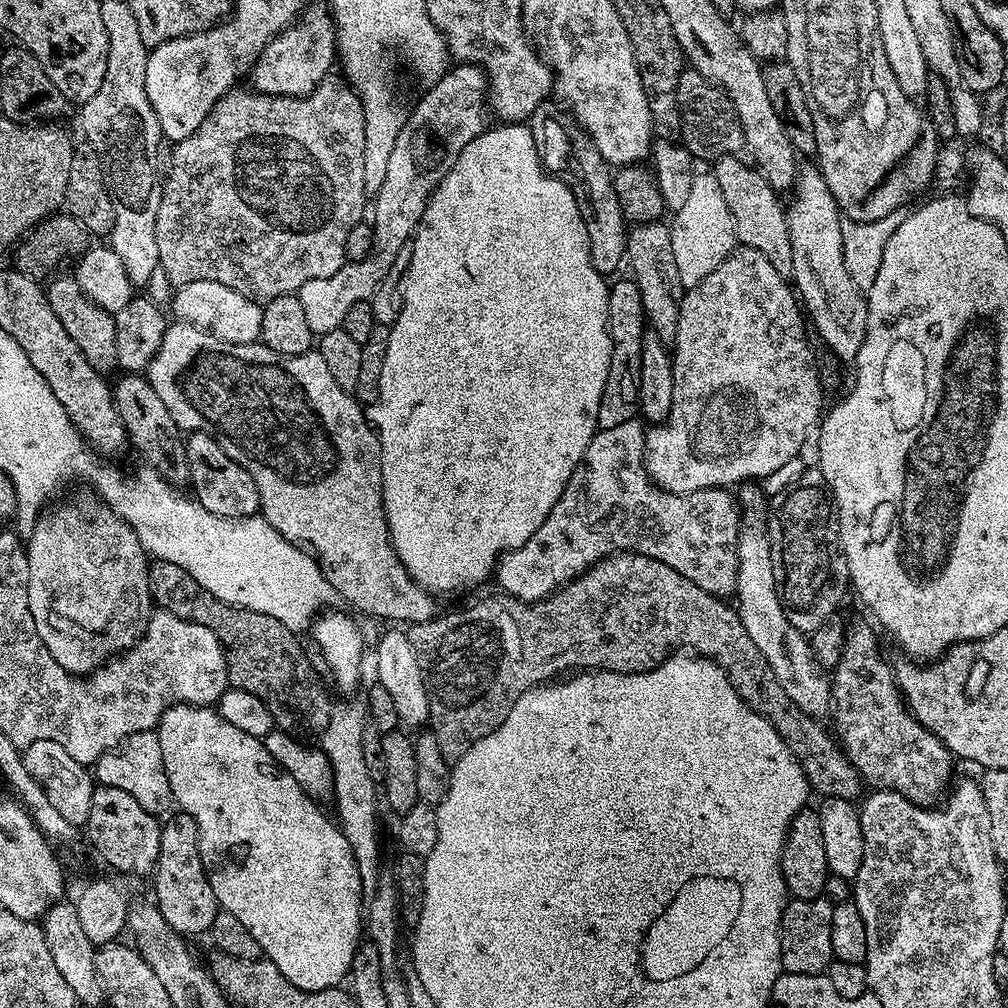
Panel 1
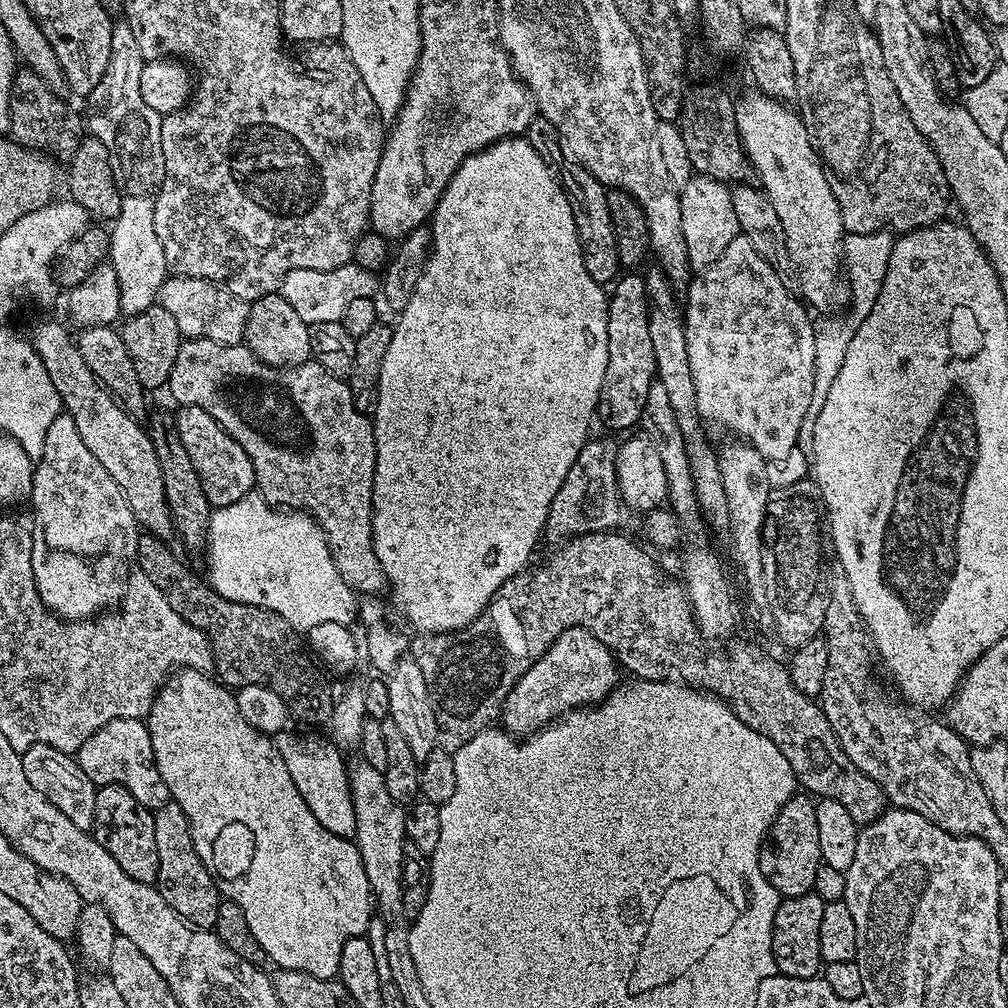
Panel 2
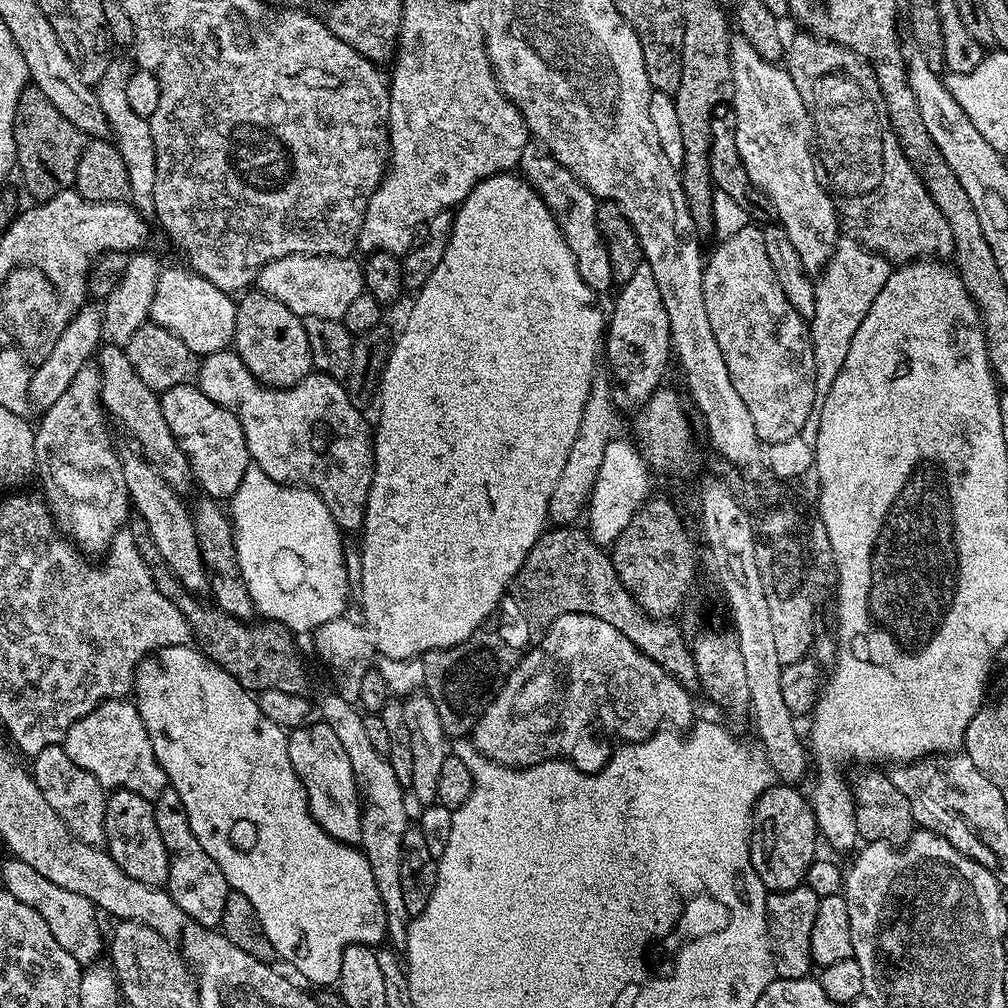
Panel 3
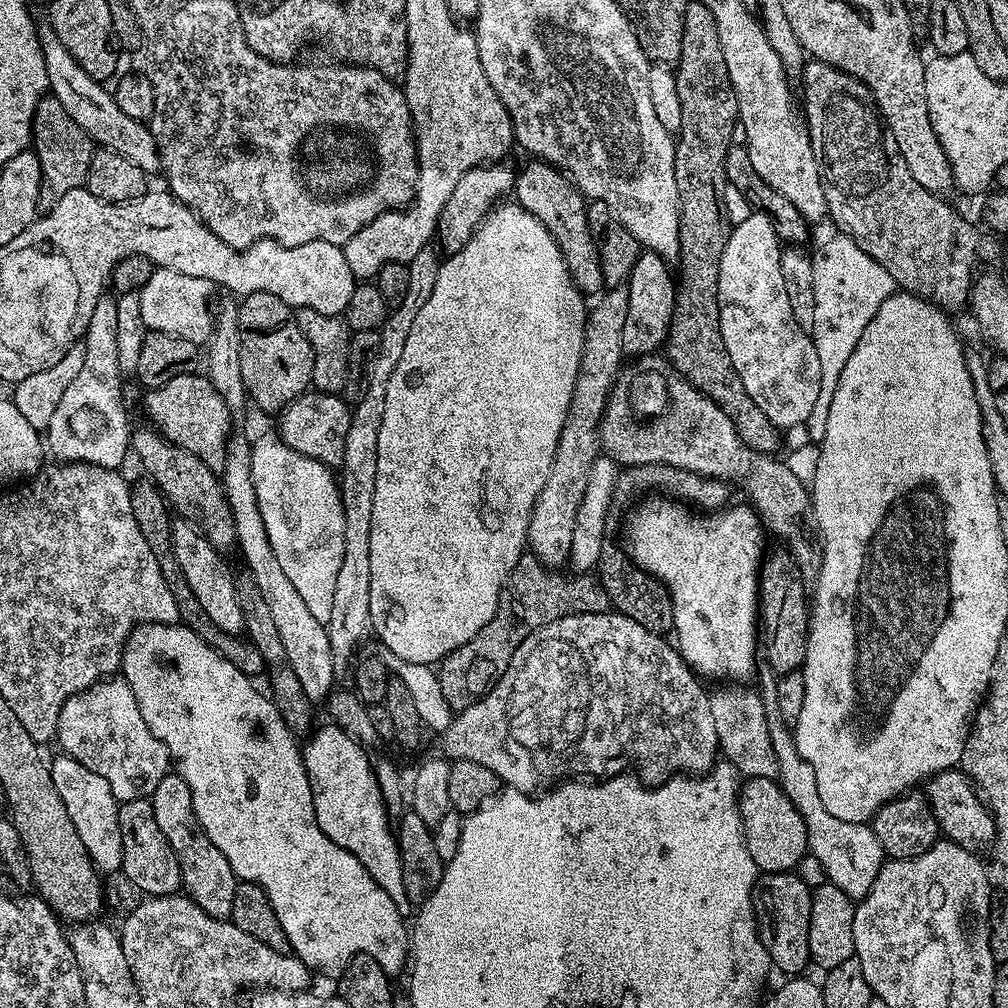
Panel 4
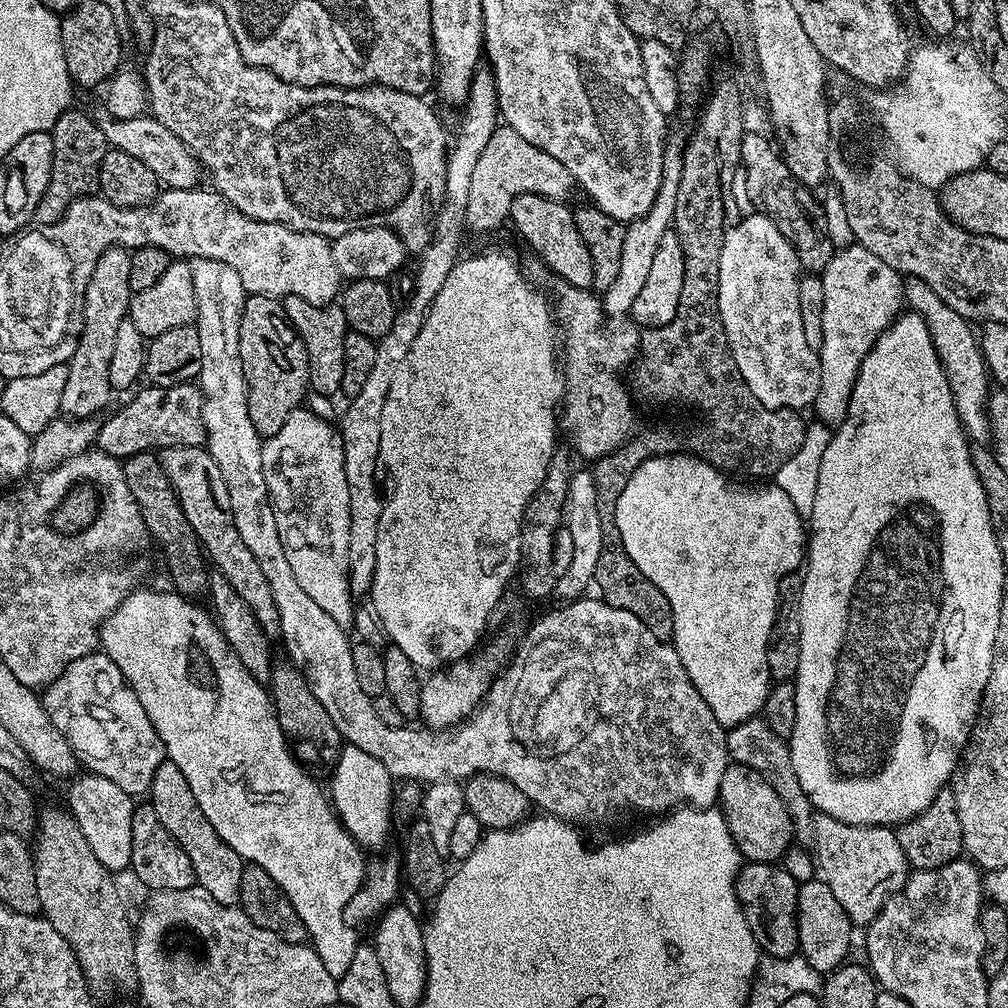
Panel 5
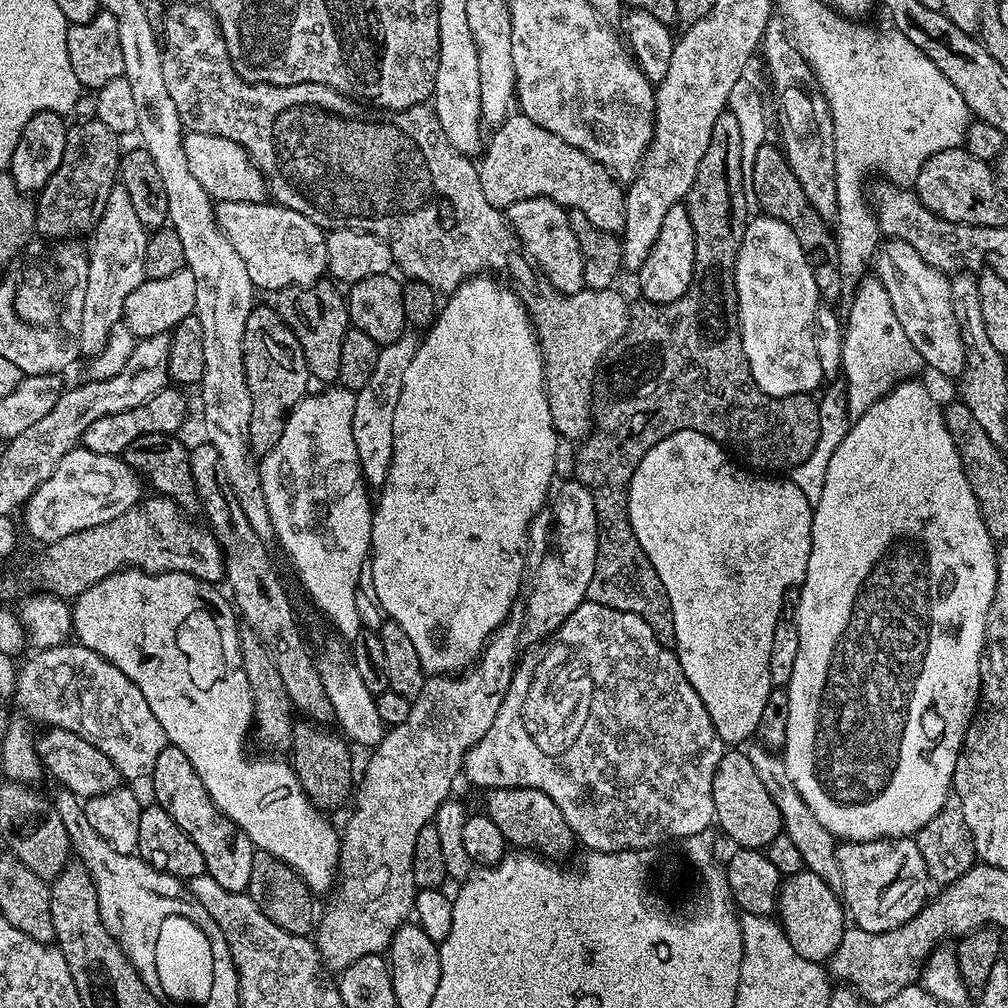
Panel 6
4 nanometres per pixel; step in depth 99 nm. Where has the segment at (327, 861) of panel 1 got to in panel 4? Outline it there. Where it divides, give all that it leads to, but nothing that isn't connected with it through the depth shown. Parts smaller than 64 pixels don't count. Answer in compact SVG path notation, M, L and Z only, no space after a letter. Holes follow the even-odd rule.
M183 622L175 624L137 624L136 629L128 636L127 642L124 643L124 657L120 660L122 669L122 678L134 690L134 698L138 702L138 710L142 710L142 718L146 726L150 726L150 734L158 738L166 746L169 757L174 761L175 771L190 786L190 794L194 798L194 814L210 842L226 854L226 862L234 870L237 881L245 884L257 884L262 886L266 898L270 898L270 906L274 906L274 914L290 942L292 952L300 959L313 973L325 972L332 978L338 978L346 970L346 966L356 956L357 952L370 954L378 966L389 978L396 978L400 971L405 971L406 965L410 960L410 928L404 920L405 913L400 912L398 906L394 906L393 899L382 887L374 882L374 878L367 873L366 867L358 862L354 854L347 852L342 846L335 845L319 829L318 822L315 820L315 808L312 801L311 786L307 780L306 766L303 765L303 754L301 745L296 740L297 737L288 728L282 718L282 714L276 708L276 703L267 695L264 696L255 688L253 677L247 676L234 662L222 658L218 650L214 650L208 643L202 639L194 629L189 628Z

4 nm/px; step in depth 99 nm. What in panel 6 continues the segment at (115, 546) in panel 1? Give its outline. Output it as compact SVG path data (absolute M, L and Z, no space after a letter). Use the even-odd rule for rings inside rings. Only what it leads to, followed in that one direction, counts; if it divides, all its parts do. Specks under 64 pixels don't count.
M116 186L107 193L106 199L102 204L102 211L99 220L94 225L96 241L92 248L87 249L88 253L88 285L86 294L82 298L82 322L80 323L80 351L85 357L97 356L106 346L106 337L110 334L110 329L124 318L124 307L126 298L138 290L138 286L146 279L144 274L144 262L146 260L146 242L149 233L138 222L138 214L134 214L134 206L130 203L130 194L126 190Z

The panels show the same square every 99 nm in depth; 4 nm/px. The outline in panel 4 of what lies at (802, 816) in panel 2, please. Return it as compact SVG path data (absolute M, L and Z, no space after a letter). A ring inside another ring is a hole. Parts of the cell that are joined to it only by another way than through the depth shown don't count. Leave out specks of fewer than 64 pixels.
M747 777L740 785L738 799L740 802L740 831L744 834L746 850L750 850L750 858L754 858L757 869L761 873L791 872L799 869L800 859L809 855L806 822L802 822L802 814L798 814L794 802L790 802L790 798L786 798L779 783L770 778Z

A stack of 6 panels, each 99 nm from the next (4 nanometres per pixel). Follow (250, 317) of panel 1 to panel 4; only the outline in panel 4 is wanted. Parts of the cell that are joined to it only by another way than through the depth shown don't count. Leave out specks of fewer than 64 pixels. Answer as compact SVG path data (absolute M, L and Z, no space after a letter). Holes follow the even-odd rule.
M156 268L150 274L150 282L139 290L142 302L142 322L150 332L174 334L194 342L198 346L207 345L212 336L214 319L214 285L206 278L194 278L194 274L180 274L173 268Z

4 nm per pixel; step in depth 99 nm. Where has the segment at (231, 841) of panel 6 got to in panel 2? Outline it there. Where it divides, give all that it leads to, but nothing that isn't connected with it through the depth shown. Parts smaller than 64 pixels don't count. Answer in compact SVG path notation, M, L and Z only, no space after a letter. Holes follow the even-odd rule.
M169 802L153 811L154 842L158 845L158 878L154 887L166 898L170 910L174 910L195 928L212 930L216 927L220 909L220 886L212 871L198 858L194 838L190 834L190 822L182 814L182 806Z

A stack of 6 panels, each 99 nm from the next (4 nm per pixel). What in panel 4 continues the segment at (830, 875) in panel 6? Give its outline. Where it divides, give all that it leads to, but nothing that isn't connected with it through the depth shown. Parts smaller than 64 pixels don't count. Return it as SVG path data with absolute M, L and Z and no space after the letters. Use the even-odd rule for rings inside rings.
M722 684L715 687L710 694L710 710L713 711L714 727L718 733L720 752L723 759L736 767L741 777L777 779L778 762L774 758L774 745L770 743L770 726L765 714L765 704L755 689L748 689L744 684Z

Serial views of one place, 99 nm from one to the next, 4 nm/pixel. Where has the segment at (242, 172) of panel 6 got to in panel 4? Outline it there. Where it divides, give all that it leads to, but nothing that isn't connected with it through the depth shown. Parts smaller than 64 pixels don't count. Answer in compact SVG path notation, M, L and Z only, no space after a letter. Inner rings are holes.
M41 23L38 35L40 46L44 50L48 86L51 95L62 102L62 110L66 110L66 114L70 114L70 118L74 118L74 122L78 122L78 126L82 126L82 130L86 130L88 137L100 148L109 148L111 152L130 158L130 162L134 162L134 166L138 166L146 174L159 173L162 168L160 148L152 137L151 127L145 121L135 120L124 113L118 107L115 95L109 89L107 92L104 89L107 87L101 81L90 78L90 74L86 74L86 70L82 70L82 66L74 62L70 50L62 46L51 24Z

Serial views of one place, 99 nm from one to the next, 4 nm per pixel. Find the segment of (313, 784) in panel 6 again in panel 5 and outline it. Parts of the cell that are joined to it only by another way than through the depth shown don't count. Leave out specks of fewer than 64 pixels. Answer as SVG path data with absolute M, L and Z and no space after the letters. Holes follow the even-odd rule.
M277 659L273 663L270 695L278 718L278 726L282 726L282 734L288 739L292 755L309 770L317 770L316 768L332 770L345 745L344 739L340 736L338 726L331 721L330 714L323 709L321 702L310 690L304 675L287 659Z

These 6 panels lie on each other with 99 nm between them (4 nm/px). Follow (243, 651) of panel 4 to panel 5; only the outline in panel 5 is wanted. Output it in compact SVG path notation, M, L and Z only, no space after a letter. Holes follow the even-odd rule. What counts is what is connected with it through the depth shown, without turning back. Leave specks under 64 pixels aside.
M155 451L139 452L123 461L126 474L126 486L130 486L130 494L134 494L134 502L138 502L140 513L144 515L144 527L152 540L160 543L164 551L164 564L168 567L168 576L172 579L171 587L181 596L200 598L205 595L209 573L204 572L206 560L202 555L200 541L197 540L186 514L182 514L182 506L170 486L170 478L160 465L159 455Z

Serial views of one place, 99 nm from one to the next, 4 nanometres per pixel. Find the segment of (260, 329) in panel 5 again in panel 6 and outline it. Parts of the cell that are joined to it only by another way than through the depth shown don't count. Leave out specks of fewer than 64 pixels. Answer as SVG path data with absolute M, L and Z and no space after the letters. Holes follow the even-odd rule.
M253 307L250 318L246 318L244 335L244 369L246 382L252 399L252 413L248 423L248 446L253 453L263 454L270 451L288 421L288 414L294 410L299 400L309 391L310 373L298 338L282 322L275 307Z

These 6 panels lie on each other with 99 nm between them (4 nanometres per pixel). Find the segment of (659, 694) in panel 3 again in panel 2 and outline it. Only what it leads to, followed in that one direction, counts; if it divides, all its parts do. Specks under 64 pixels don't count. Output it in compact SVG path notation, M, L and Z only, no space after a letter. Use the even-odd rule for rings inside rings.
M568 628L562 634L558 634L556 641L541 656L535 657L522 674L522 678L518 678L514 690L510 690L504 703L502 727L504 731L511 732L517 738L527 738L532 733L545 728L547 724L551 724L553 720L563 716L565 712L585 706L595 706L601 700L605 700L617 687L616 679L619 676L622 676L621 669L618 667L612 651L605 644L598 642L598 638L594 638L594 634L590 630Z

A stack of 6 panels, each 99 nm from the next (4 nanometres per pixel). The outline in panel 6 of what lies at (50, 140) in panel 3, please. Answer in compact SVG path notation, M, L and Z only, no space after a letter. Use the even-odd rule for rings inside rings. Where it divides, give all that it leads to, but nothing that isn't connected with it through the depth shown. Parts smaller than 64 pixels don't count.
M89 118L81 124L72 124L66 134L66 154L62 154L62 163L58 165L58 170L54 170L54 174L50 174L50 178L46 182L46 186L40 189L35 197L36 206L36 226L35 231L40 232L48 239L48 242L56 242L61 238L72 238L76 232L84 232L93 227L100 218L102 211L102 192L96 188L104 188L108 190L113 187L114 181L118 176L120 167L120 158L122 155L122 147L120 148L119 139L113 138L114 134L110 130L110 126L106 126L101 120Z

